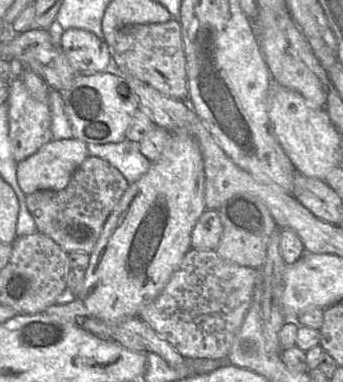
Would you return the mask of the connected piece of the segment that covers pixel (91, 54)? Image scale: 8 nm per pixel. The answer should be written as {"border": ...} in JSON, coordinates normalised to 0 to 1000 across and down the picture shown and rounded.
{"border":[[[251,79],[184,81],[178,126],[207,173],[233,194],[300,191],[324,160],[312,113]]]}

